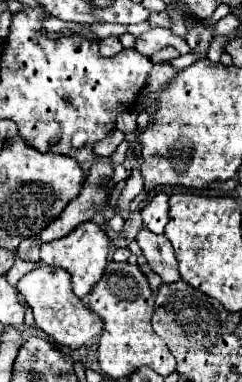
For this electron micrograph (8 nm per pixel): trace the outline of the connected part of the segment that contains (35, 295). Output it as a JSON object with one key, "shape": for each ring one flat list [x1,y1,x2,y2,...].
{"shape":[[40,264,18,282,18,290,24,296,26,304,32,308,36,326,44,330,50,338,54,338,54,342,74,350,86,346,88,340,96,338,102,332,104,326,102,318,98,318,98,314,88,310,82,304,82,300,72,292,72,278,62,268]]}

